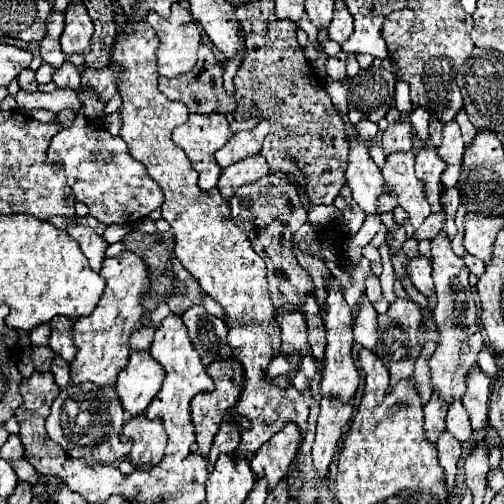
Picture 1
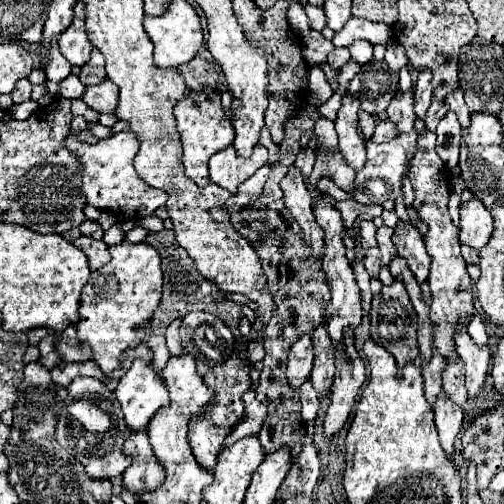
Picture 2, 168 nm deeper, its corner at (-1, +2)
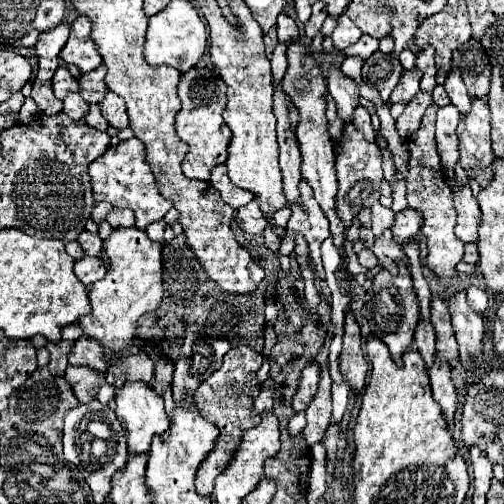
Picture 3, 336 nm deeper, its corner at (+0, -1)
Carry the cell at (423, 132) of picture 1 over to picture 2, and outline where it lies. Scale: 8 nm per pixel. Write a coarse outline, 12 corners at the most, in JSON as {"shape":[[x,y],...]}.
{"shape":[[431,70],[415,82],[415,114],[425,118],[431,104]]}

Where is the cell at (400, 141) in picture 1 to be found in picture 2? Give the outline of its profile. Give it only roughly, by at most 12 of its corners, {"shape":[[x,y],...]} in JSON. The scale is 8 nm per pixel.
{"shape":[[413,88],[397,92],[387,108],[397,132],[413,130]]}

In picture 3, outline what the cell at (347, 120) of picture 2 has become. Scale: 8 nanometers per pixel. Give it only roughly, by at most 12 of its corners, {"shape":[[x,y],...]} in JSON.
{"shape":[[340,63],[326,77],[328,93],[336,101],[338,117],[352,123],[360,105],[360,87],[342,75]]}

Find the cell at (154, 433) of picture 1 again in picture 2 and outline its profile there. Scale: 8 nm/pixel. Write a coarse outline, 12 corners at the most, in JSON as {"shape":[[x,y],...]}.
{"shape":[[147,432],[131,434],[123,454],[131,466],[123,486],[133,494],[157,490],[165,474]]}

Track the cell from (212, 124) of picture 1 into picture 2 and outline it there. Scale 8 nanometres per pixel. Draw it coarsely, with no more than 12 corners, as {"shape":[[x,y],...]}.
{"shape":[[213,88],[175,106],[185,174],[205,186],[233,124]]}

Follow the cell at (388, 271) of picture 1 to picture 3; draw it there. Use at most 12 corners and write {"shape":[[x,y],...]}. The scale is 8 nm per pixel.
{"shape":[[380,203],[372,207],[372,231],[384,233],[394,223],[394,213]]}

